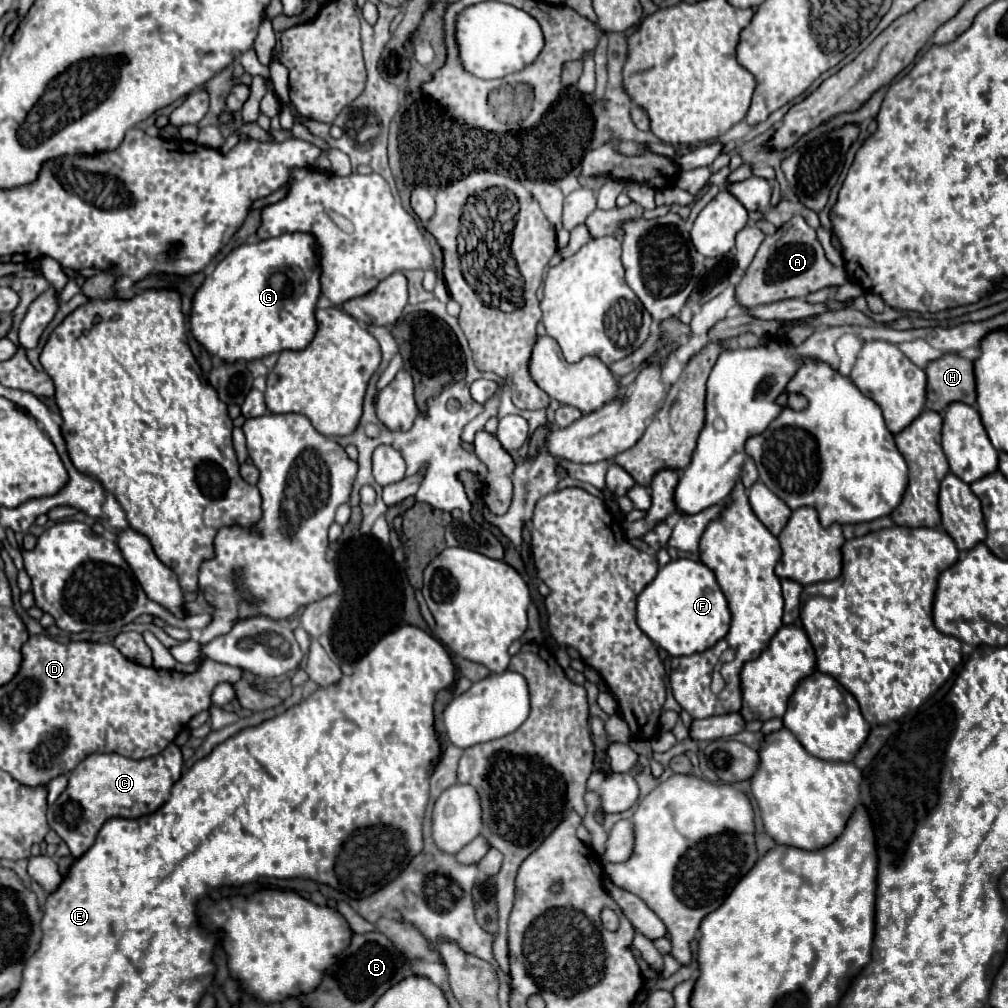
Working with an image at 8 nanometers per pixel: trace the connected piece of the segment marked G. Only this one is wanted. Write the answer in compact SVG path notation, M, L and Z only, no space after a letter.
M284 233L236 247L194 293L190 309L190 331L194 339L224 363L256 361L286 349L306 349L316 333L314 309L320 295L316 251L316 241L308 233Z

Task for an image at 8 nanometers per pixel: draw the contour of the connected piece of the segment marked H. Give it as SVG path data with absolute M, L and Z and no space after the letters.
M946 353L926 367L926 407L932 411L944 411L950 403L962 401L968 405L976 403L976 383L972 361Z

